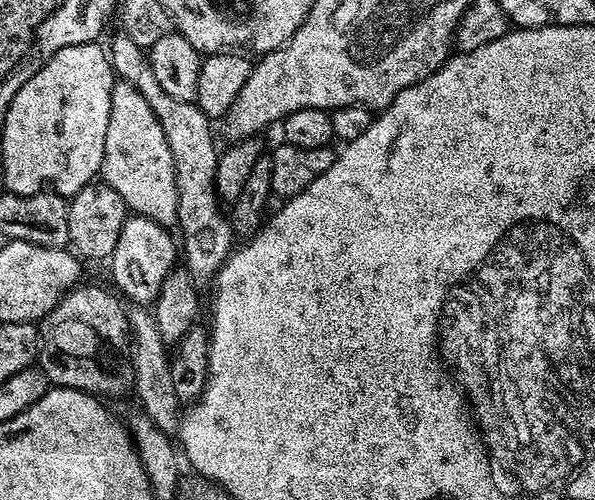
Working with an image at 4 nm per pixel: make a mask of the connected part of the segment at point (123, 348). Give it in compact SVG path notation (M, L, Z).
M79 285L37 324L36 363L53 386L76 389L95 397L131 394L134 366L130 317L127 308L122 308L118 301L119 296L110 291Z

